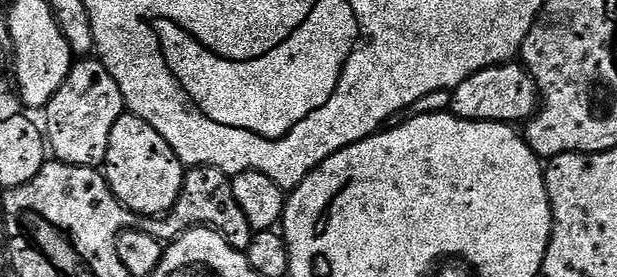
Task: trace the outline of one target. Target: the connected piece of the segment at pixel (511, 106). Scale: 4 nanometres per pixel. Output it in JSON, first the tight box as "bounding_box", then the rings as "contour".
{"bounding_box":[452,63,539,122],"contour":[[[520,63],[496,64],[490,68],[479,70],[479,74],[471,74],[467,82],[452,89],[453,115],[464,120],[482,120],[483,122],[520,122],[528,121],[539,107],[537,83],[531,74]]]}

